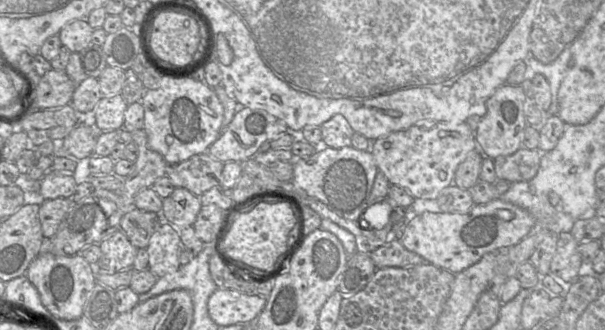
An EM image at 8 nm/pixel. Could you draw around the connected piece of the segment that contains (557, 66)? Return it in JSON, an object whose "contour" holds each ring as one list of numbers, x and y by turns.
{"contour":[[570,45,551,63,544,64,538,61,530,52,527,54,529,59,530,79,535,74,542,74,550,84,551,105,547,110,550,115,558,114,558,90,567,70,571,56]]}

